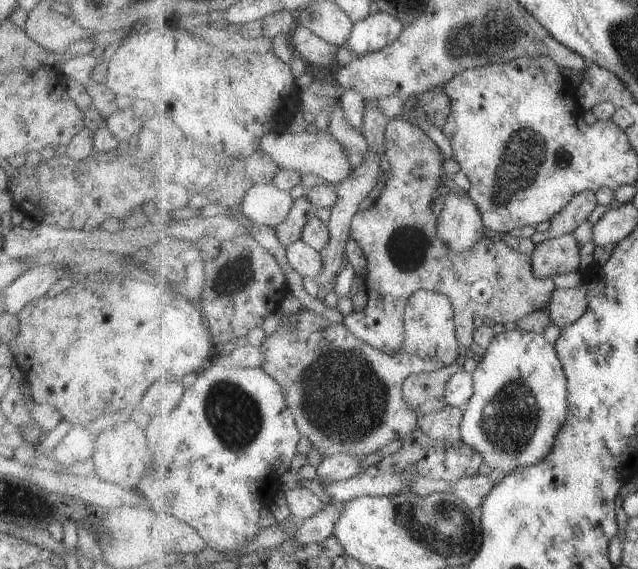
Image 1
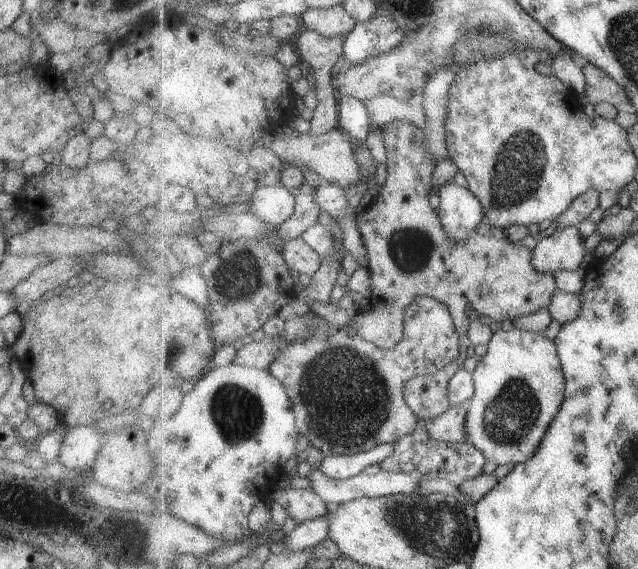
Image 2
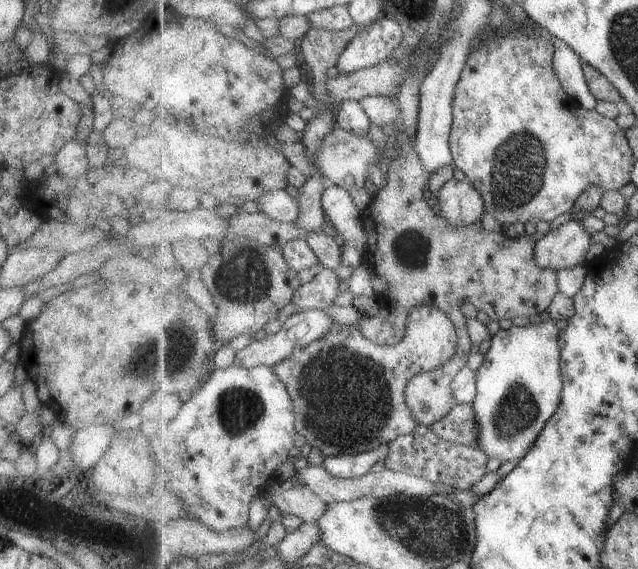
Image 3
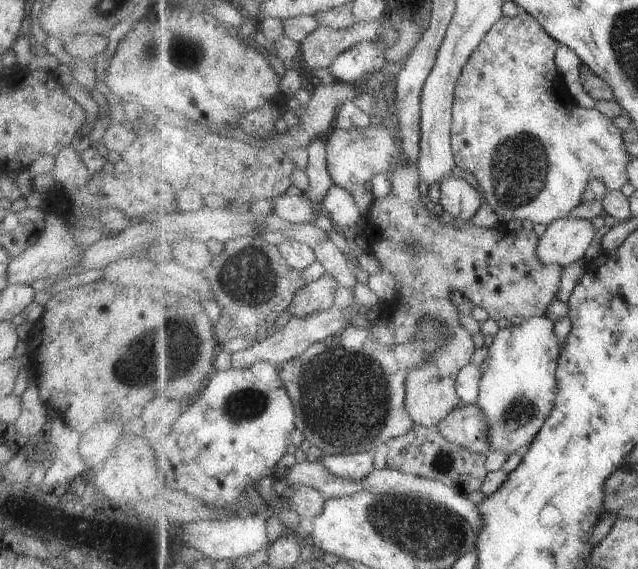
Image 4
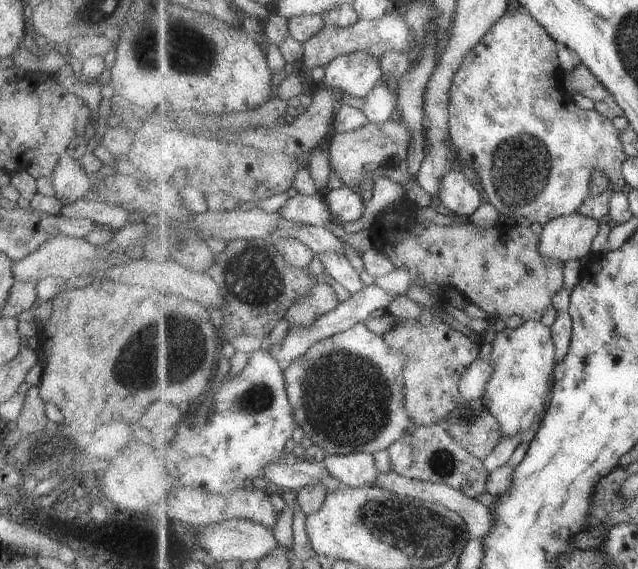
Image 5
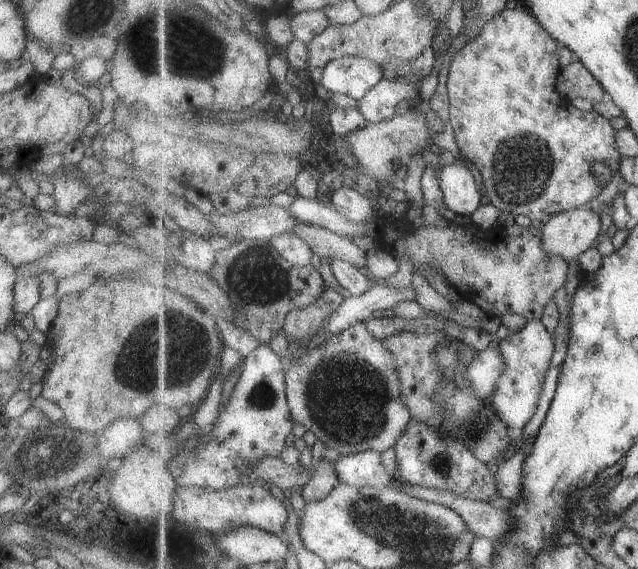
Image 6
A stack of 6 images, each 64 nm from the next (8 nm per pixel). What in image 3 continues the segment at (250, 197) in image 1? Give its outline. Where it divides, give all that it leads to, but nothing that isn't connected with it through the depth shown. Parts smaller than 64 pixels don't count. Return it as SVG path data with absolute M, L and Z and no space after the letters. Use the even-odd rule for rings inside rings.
M285 189L264 192L257 200L259 212L282 223L293 223L300 213L298 197L293 197Z

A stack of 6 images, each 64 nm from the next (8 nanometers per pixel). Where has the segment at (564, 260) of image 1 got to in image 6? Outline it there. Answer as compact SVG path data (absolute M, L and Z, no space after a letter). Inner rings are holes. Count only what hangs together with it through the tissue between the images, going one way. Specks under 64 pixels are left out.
M585 207L575 208L553 215L542 231L542 247L547 254L577 261L601 234L601 216Z

